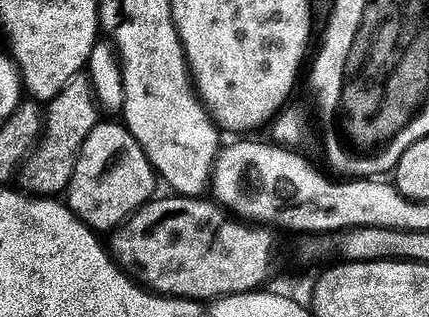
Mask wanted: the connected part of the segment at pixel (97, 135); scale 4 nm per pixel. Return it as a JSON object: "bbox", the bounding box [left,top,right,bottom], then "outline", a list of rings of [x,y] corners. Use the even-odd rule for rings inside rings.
{"bbox":[64,121,160,233],"outline":[[[102,121],[96,129],[92,129],[88,141],[84,141],[80,149],[64,199],[72,213],[76,213],[76,217],[87,223],[93,231],[113,233],[134,212],[155,198],[157,191],[154,190],[157,187],[160,187],[158,173],[136,137],[132,137],[130,130],[121,122]]]}

